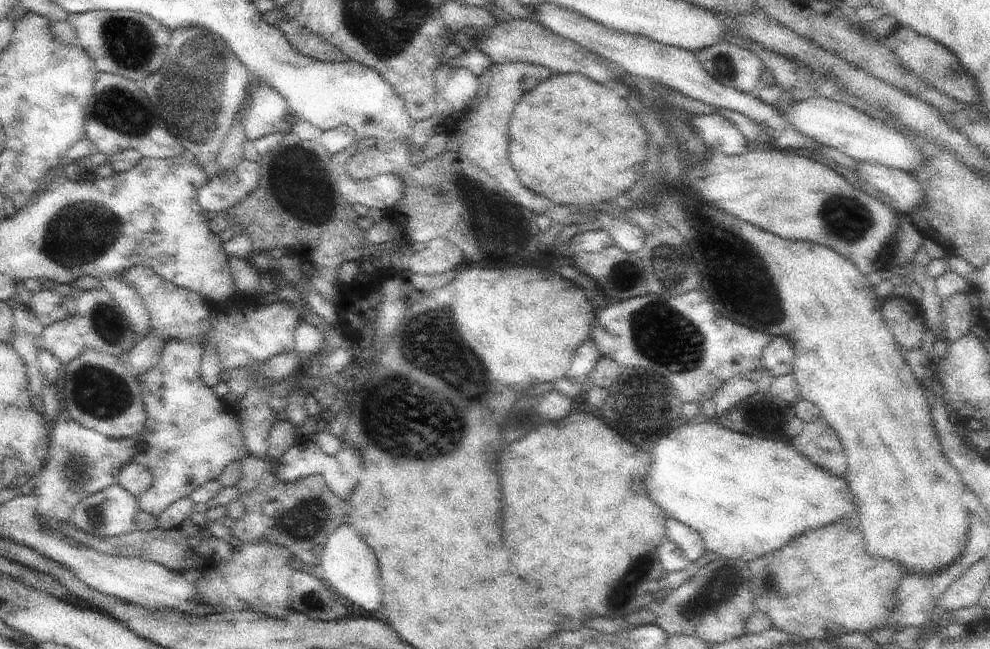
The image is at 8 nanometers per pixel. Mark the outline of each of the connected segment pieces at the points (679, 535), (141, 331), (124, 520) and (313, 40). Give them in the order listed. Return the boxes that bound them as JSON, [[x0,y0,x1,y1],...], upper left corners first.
[[666,517,708,562],[101,278,151,344],[72,484,140,537],[278,15,350,62]]

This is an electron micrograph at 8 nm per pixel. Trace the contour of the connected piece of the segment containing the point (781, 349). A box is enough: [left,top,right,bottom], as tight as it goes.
[763,337,795,378]

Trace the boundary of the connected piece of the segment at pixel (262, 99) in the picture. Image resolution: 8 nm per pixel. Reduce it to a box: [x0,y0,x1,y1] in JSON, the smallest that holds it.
[243,74,294,142]

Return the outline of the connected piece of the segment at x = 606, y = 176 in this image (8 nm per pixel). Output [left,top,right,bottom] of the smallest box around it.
[509,73,647,207]

